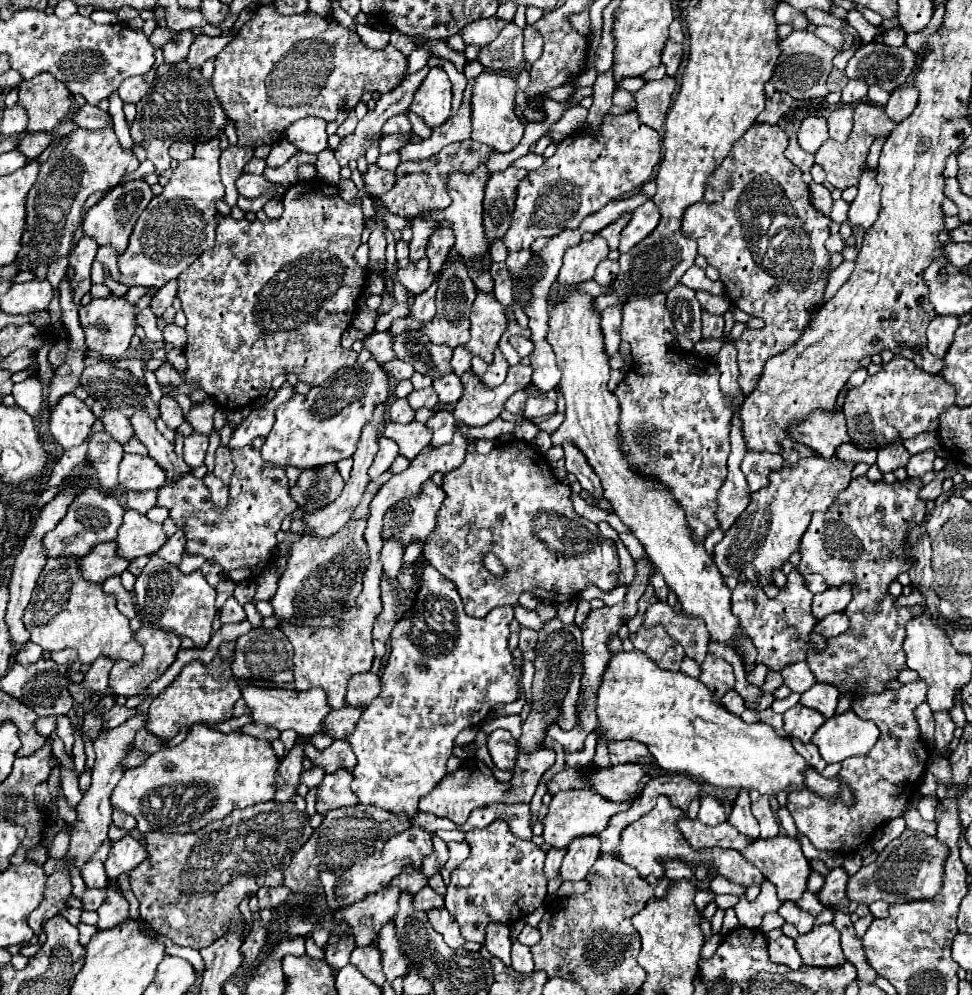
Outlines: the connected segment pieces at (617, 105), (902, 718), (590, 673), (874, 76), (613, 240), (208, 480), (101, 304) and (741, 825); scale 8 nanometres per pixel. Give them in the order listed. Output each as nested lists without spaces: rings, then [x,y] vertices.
[[[617,88],[613,95],[613,104],[609,110],[612,115],[621,115],[634,110],[636,102],[634,101],[632,93]]]
[[[922,679],[914,681],[914,683],[906,683],[902,685],[898,691],[890,691],[886,689],[884,693],[876,693],[876,695],[862,695],[858,697],[854,703],[852,703],[852,711],[856,711],[858,717],[862,719],[872,719],[878,729],[880,729],[880,737],[876,741],[876,745],[870,749],[868,755],[860,755],[860,757],[850,757],[848,761],[842,761],[842,769],[840,769],[840,781],[846,783],[850,789],[852,789],[852,795],[854,795],[854,803],[848,805],[840,799],[824,799],[820,797],[818,793],[814,791],[808,791],[808,789],[802,789],[798,793],[790,793],[788,795],[788,811],[790,815],[794,817],[794,823],[798,827],[800,833],[804,833],[812,845],[818,849],[818,851],[836,851],[840,855],[854,855],[856,853],[856,847],[862,845],[862,843],[868,843],[872,839],[872,833],[880,827],[884,827],[888,821],[896,819],[896,817],[904,817],[906,821],[906,827],[908,829],[914,829],[914,831],[924,831],[926,835],[936,835],[936,823],[928,823],[920,817],[918,811],[914,811],[914,807],[910,805],[910,799],[912,799],[912,793],[914,789],[918,789],[918,779],[912,779],[916,775],[920,775],[926,765],[928,765],[928,759],[930,759],[930,753],[920,737],[920,727],[916,723],[916,717],[914,717],[914,709],[926,701],[926,683]]]
[[[648,557],[636,561],[636,585],[634,585],[634,583],[628,585],[624,601],[622,601],[620,605],[616,605],[616,607],[604,607],[604,609],[591,610],[588,619],[586,619],[585,623],[581,626],[584,677],[581,678],[580,694],[577,703],[580,710],[578,715],[579,722],[573,729],[570,729],[570,731],[563,731],[557,723],[553,723],[547,730],[548,737],[552,737],[554,741],[558,741],[566,751],[580,751],[582,745],[584,745],[586,735],[596,728],[596,691],[600,686],[602,675],[604,674],[604,665],[608,663],[608,657],[610,657],[610,651],[608,651],[607,647],[608,639],[610,639],[610,635],[618,633],[618,629],[626,623],[626,619],[630,619],[632,615],[638,613],[636,605],[638,605],[638,599],[644,595],[644,591],[646,591],[646,587],[648,587],[648,577],[650,577],[652,569],[654,569],[654,565],[652,565],[652,561],[650,561]]]
[[[872,41],[854,53],[848,61],[846,75],[848,79],[866,79],[868,85],[880,85],[884,91],[892,93],[912,79],[916,57],[918,55],[906,45],[894,49],[880,41]]]
[[[620,217],[620,221],[614,221],[612,225],[608,225],[606,229],[602,229],[602,231],[598,233],[598,235],[602,235],[602,237],[606,237],[610,249],[618,249],[618,243],[620,243],[620,231],[628,225],[628,221],[630,221],[630,217]]]
[[[206,473],[204,483],[206,483],[206,487],[210,489],[212,501],[214,501],[218,507],[224,507],[224,505],[228,503],[228,485],[224,485],[214,473]]]
[[[108,295],[102,299],[92,299],[90,305],[80,307],[80,323],[86,333],[86,345],[90,351],[100,353],[102,357],[114,357],[120,359],[124,351],[130,345],[130,339],[136,329],[136,309],[132,303],[126,301],[126,297]]]
[[[740,791],[736,803],[734,803],[734,809],[730,813],[730,819],[728,823],[732,827],[736,827],[740,833],[744,833],[748,839],[756,841],[760,837],[760,831],[758,831],[758,825],[756,825],[756,819],[750,811],[750,797],[748,797],[748,791]]]

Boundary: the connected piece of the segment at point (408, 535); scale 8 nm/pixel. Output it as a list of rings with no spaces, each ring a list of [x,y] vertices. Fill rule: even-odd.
[[[428,479],[416,497],[408,497],[408,501],[400,501],[388,511],[388,517],[384,517],[384,539],[396,535],[404,545],[412,541],[412,535],[426,539],[436,527],[436,513],[444,497],[444,489]]]

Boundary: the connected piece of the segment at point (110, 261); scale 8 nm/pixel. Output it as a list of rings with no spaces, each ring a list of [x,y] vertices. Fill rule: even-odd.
[[[102,245],[102,247],[98,249],[96,259],[98,259],[100,263],[104,263],[104,265],[116,265],[118,253],[116,253],[116,249],[114,249],[112,245]]]

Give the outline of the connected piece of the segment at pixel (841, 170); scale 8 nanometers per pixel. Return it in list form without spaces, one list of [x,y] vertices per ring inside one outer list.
[[[860,103],[856,105],[856,117],[854,117],[854,129],[848,137],[846,143],[838,143],[834,139],[828,139],[818,151],[816,151],[816,163],[826,171],[826,181],[830,185],[834,185],[836,189],[844,191],[848,187],[858,185],[860,173],[862,173],[862,165],[868,157],[868,149],[874,143],[876,137],[888,137],[890,131],[896,127],[896,123],[884,113],[882,107],[878,105],[870,105],[870,103]]]

